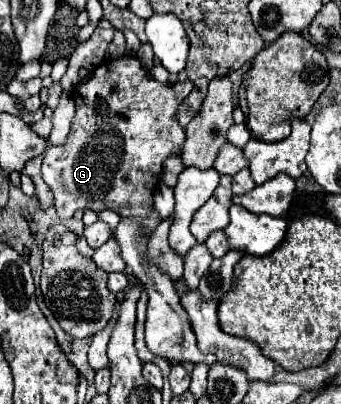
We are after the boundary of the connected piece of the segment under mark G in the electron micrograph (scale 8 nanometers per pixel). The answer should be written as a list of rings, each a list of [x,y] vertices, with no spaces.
[[[121,56],[117,60],[101,62],[91,78],[79,84],[71,94],[77,104],[77,112],[71,124],[69,140],[61,146],[51,146],[43,158],[43,180],[55,196],[55,210],[59,218],[71,218],[75,210],[119,210],[119,216],[129,214],[129,218],[147,214],[147,208],[153,204],[153,188],[161,180],[163,162],[181,152],[185,130],[179,126],[175,114],[183,98],[193,90],[193,82],[161,84],[157,82],[135,56]]]

